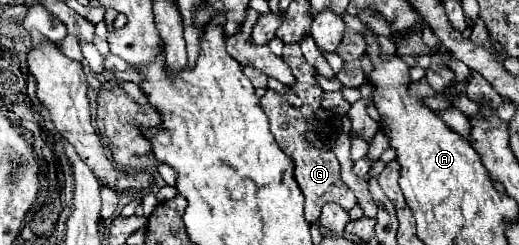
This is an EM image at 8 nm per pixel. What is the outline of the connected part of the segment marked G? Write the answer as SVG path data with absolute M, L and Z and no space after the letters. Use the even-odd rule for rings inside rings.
M286 44L286 46L284 46L284 52L282 52L282 58L284 58L284 62L292 68L292 74L296 76L296 82L292 84L292 90L294 90L294 92L298 94L298 98L302 100L302 106L300 106L300 108L290 106L290 104L284 102L282 96L276 94L274 90L266 90L266 94L260 98L260 104L262 104L262 110L266 112L266 116L268 116L268 120L270 120L270 130L272 130L272 134L274 134L276 142L280 144L280 148L282 148L284 152L288 152L288 156L290 156L292 162L294 162L294 178L296 178L296 182L298 182L298 186L300 186L300 190L302 190L302 194L304 194L304 198L306 198L304 216L306 216L306 220L308 220L310 224L314 224L314 222L318 222L318 216L320 216L320 210L322 210L324 204L336 202L336 204L340 204L342 208L352 210L352 208L356 206L356 196L354 196L354 192L344 184L344 180L342 180L342 176L340 176L340 162L338 162L338 158L334 156L334 152L332 152L332 150L322 152L322 150L310 146L310 144L306 142L306 138L304 138L304 134L306 134L308 130L312 130L312 124L308 124L308 120L314 120L314 118L316 118L314 112L320 108L322 88L320 88L320 86L316 84L316 80L314 80L316 68L312 68L312 66L304 60L304 56L302 56L298 44Z

